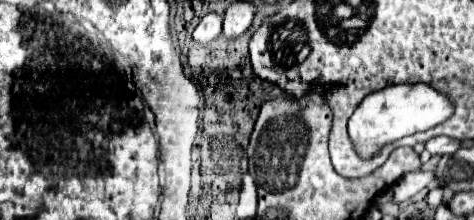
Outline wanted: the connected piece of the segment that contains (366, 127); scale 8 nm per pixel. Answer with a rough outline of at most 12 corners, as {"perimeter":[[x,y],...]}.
{"perimeter":[[392,84],[348,122],[356,152],[450,118],[452,100],[428,84]]}

